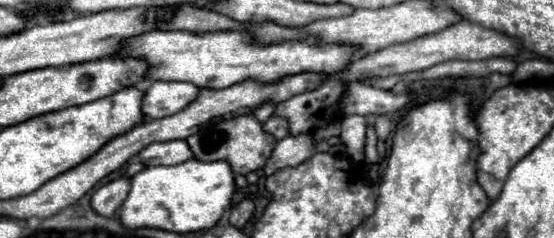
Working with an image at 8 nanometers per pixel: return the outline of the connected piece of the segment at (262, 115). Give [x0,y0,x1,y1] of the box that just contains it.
[252,101,276,123]

